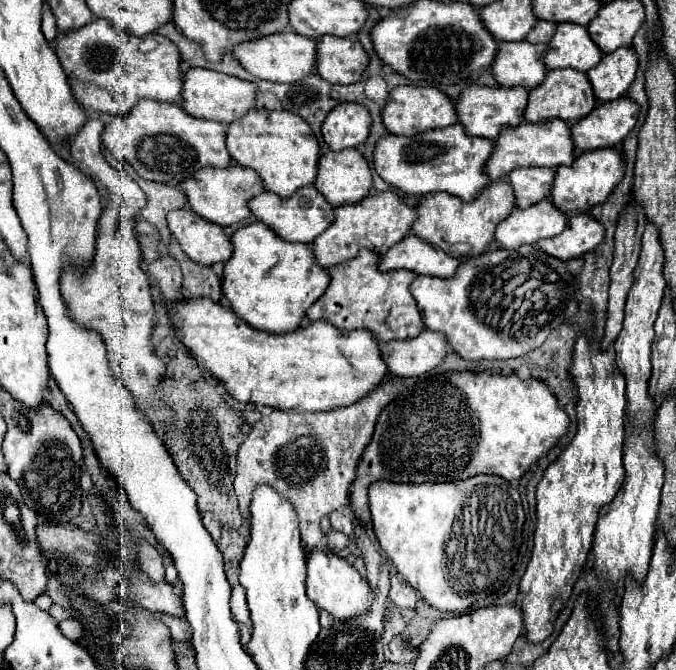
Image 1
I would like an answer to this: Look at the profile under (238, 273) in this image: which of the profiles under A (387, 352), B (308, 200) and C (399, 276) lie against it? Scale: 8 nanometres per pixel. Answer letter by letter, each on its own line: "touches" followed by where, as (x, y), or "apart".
A: apart
B: touches (280, 236)
C: touches (321, 295)

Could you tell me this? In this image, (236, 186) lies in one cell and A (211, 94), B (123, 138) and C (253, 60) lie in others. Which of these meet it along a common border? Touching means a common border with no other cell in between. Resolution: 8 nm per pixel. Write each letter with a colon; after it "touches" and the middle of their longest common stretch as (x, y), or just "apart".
A: apart
B: touches (203, 167)
C: apart

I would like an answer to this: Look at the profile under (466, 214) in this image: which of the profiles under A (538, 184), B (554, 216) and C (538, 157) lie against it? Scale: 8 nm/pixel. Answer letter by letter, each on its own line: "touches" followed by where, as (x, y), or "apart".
A: touches (512, 191)
B: touches (500, 221)
C: touches (498, 179)

